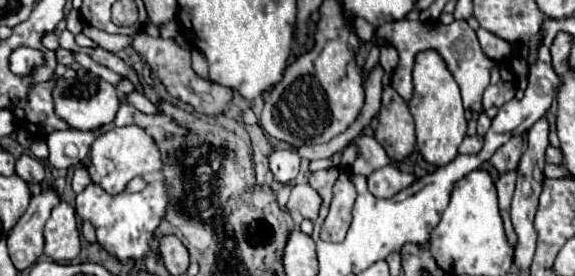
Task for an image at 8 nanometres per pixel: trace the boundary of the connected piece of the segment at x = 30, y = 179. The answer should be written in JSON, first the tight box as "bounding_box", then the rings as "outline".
{"bounding_box":[16,155,45,184],"outline":[[[20,155],[16,161],[16,173],[27,183],[41,184],[45,180],[45,170],[38,159],[30,155]]]}

